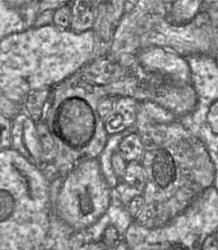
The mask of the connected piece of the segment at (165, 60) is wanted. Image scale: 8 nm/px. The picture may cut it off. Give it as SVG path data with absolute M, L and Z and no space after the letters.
M151 46L139 52L138 60L145 70L162 75L176 86L190 84L191 71L186 57L176 52Z

